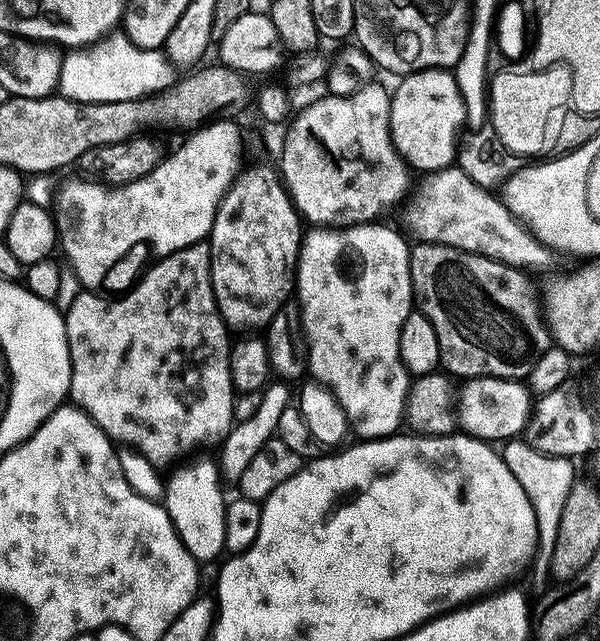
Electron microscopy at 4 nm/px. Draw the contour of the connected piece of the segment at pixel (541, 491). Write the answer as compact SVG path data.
M520 438L507 441L503 445L502 455L507 468L514 474L514 478L518 480L519 485L530 498L534 510L537 551L533 556L532 582L536 587L543 589L545 580L546 582L548 580L550 558L553 556L554 543L557 541L558 524L561 522L563 507L566 506L566 498L569 497L572 485L576 480L572 468L573 461L569 457L546 455L544 452L530 447Z

